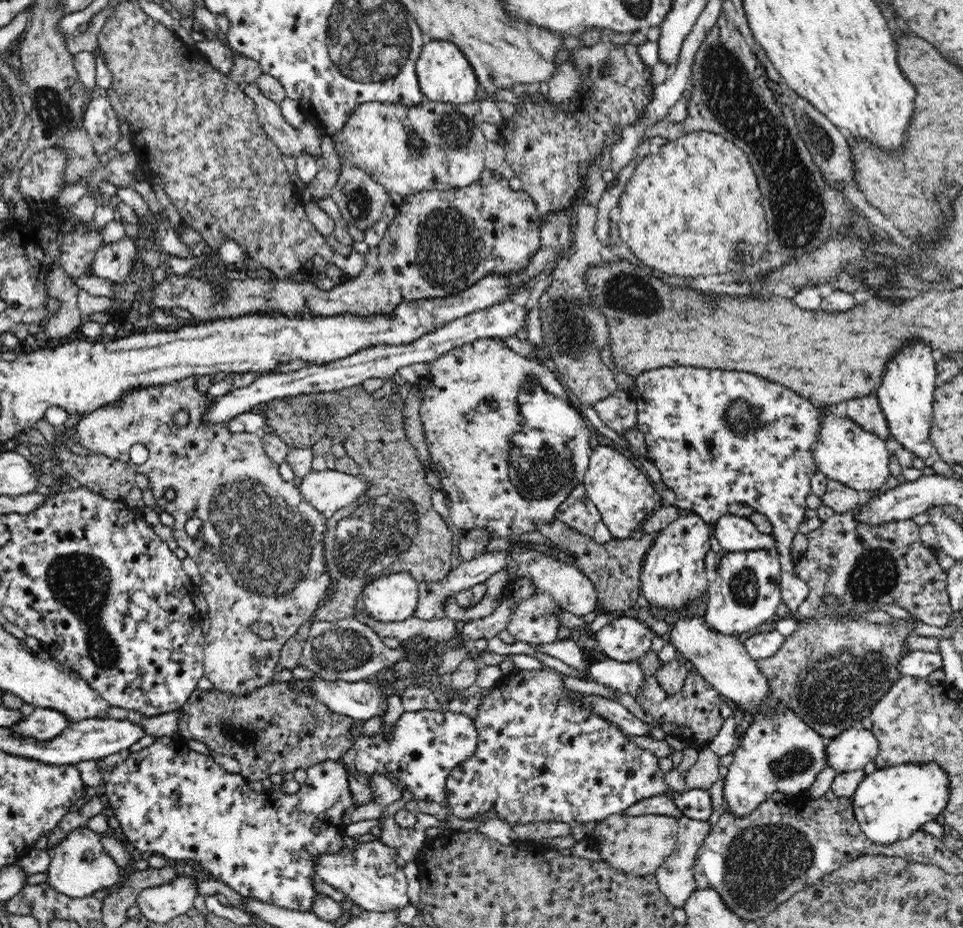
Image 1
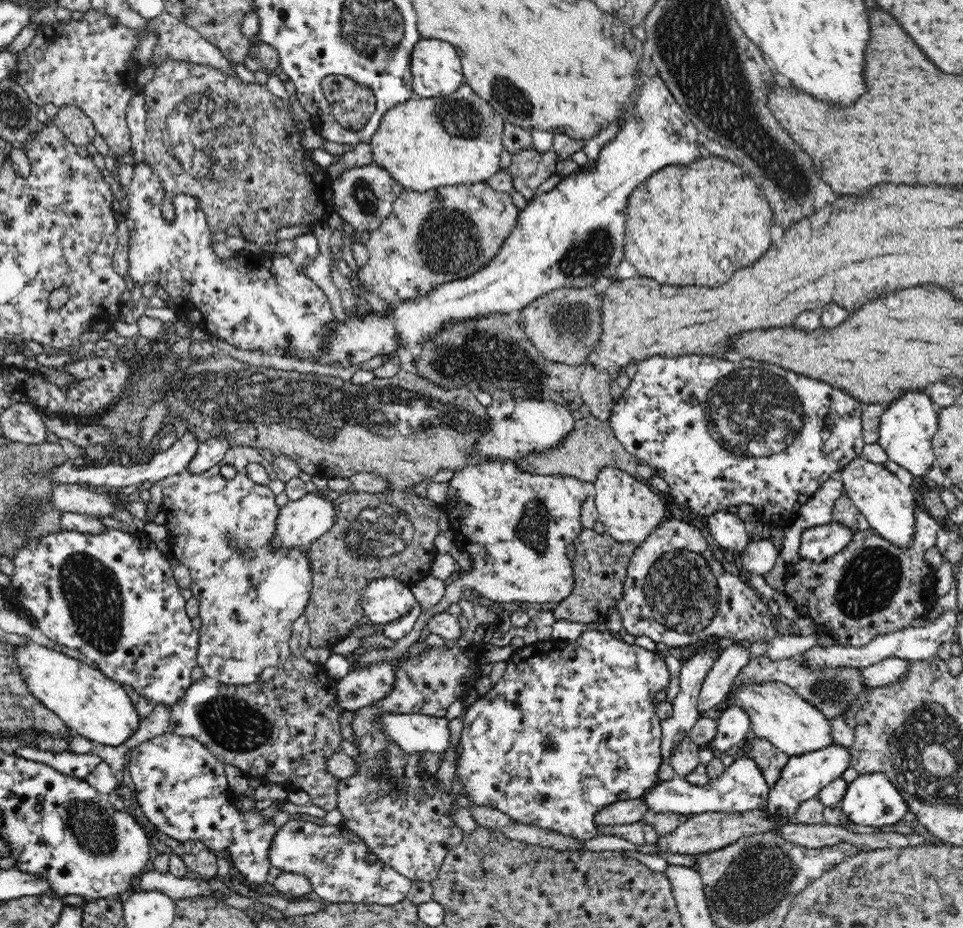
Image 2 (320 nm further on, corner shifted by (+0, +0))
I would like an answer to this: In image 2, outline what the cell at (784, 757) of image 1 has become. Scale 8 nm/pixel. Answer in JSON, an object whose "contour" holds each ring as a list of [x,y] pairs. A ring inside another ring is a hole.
{"contour":[[[742,757],[725,768],[718,778],[711,779],[706,786],[694,786],[684,777],[672,778],[650,786],[640,799],[644,801],[646,810],[650,810],[651,813],[675,812],[679,815],[697,815],[703,812],[746,812],[764,809],[766,792],[768,784],[758,765],[750,757]]]}

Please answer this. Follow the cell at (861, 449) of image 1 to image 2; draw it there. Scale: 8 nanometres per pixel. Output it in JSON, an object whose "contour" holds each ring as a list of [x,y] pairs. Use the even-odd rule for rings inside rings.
{"contour":[[[864,456],[854,459],[838,475],[844,483],[847,495],[868,521],[869,528],[874,529],[893,546],[908,550],[914,542],[915,508],[918,506],[912,489],[903,484],[894,473],[890,473],[883,464],[869,462]]]}

